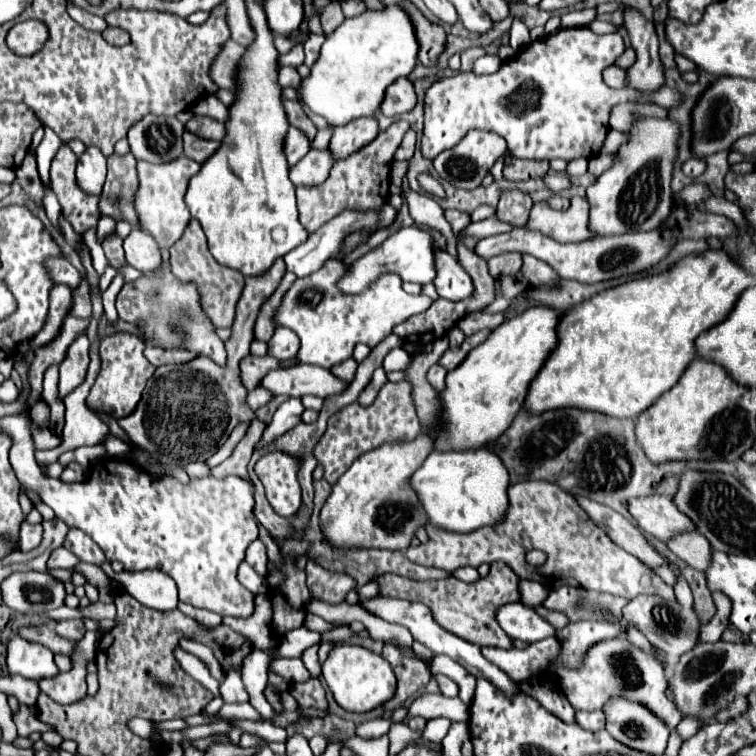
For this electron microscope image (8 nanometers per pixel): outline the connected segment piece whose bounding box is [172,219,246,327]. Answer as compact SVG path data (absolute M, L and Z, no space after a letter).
M192 219L188 223L184 235L172 245L172 273L182 283L196 283L196 289L200 293L200 307L206 313L206 317L212 321L214 327L232 325L236 303L242 297L242 287L244 287L246 279L244 279L244 275L238 275L238 271L216 263L216 259L208 251L206 235L196 219Z

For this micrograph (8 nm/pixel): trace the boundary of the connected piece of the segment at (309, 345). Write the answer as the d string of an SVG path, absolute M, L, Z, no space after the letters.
M326 261L318 273L308 275L306 279L296 279L290 291L282 297L278 305L278 319L274 315L276 325L290 327L300 337L298 361L320 365L330 369L342 359L352 357L352 351L358 343L374 347L388 333L392 333L394 325L406 321L408 317L426 311L432 299L422 295L408 295L402 289L402 281L398 275L380 277L368 291L360 295L342 295L336 287L336 281L346 271L346 263L342 261Z

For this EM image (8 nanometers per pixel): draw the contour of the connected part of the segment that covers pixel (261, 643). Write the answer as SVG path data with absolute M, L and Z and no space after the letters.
M258 593L256 595L256 609L250 617L238 619L238 617L224 617L224 625L238 631L240 635L246 635L250 643L258 649L272 649L276 647L270 639L270 619L272 619L272 607L270 607L270 595Z

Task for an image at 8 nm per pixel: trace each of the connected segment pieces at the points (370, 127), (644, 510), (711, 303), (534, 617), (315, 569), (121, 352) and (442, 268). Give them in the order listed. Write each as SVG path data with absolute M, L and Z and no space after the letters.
M374 117L356 119L344 127L334 129L328 151L332 153L334 161L350 157L362 145L368 145L378 135L378 123Z
M650 495L640 499L630 499L624 503L630 515L636 519L642 531L648 531L662 543L670 539L670 535L678 535L676 531L686 531L686 527L694 527L678 507L674 507L674 499L666 495Z
M708 249L704 255L688 255L688 257L684 257L676 267L672 267L668 273L662 273L662 275L654 275L654 277L648 277L648 279L636 279L636 281L630 281L630 283L624 283L624 285L618 285L618 287L612 287L612 289L606 289L606 291L602 291L602 293L598 293L598 295L594 295L594 297L590 297L590 299L586 299L586 301L582 301L582 303L578 303L578 305L574 305L574 307L570 307L570 309L566 309L562 315L560 315L560 319L558 319L558 325L556 325L556 335L558 335L558 345L556 345L556 349L552 351L552 355L546 359L546 363L542 365L542 369L538 371L538 375L536 375L536 379L530 383L530 387L528 387L528 395L526 395L526 399L524 399L524 409L530 413L530 415L540 415L542 411L554 411L554 409L562 409L562 407L582 407L582 411L598 411L598 413L602 413L602 415L610 415L610 417L616 417L616 419L634 419L634 417L638 417L644 409L648 409L664 391L668 391L672 385L676 385L676 381L680 379L680 375L684 373L684 369L686 369L686 365L696 357L694 355L694 339L702 333L702 331L706 331L706 329L710 329L710 327L714 327L714 325L718 325L718 323L722 323L726 317L728 317L728 313L732 311L732 307L736 305L736 301L738 301L738 297L740 297L740 293L744 291L744 289L748 289L752 285L752 275L748 275L744 269L740 269L728 255L726 255L726 251L714 251L714 249Z
M520 601L502 605L496 611L496 619L510 639L520 639L524 643L534 643L556 635L556 629L546 619Z
M308 561L306 577L308 577L306 583L308 583L312 597L316 597L324 603L342 603L344 597L356 587L356 581L352 577L326 571L324 567L316 565L314 561Z
M118 331L118 333L104 337L98 347L100 371L98 371L98 377L92 385L92 389L90 389L86 403L94 409L102 409L102 411L112 413L116 419L130 415L142 397L146 381L156 371L156 367L144 357L144 349L146 349L146 341L138 333Z
M438 249L438 275L434 277L434 285L438 295L450 301L462 301L474 291L470 275L446 249Z

